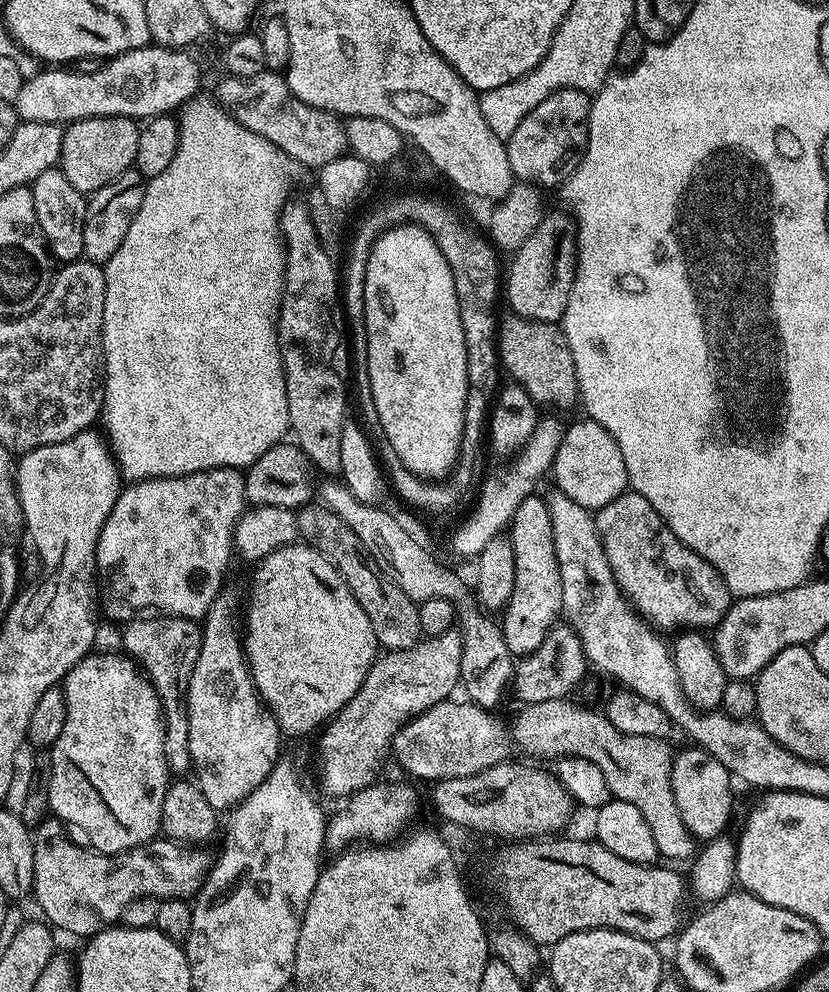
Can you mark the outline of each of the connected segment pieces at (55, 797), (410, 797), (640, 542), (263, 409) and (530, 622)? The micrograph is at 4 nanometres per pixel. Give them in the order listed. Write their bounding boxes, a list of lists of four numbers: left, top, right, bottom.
[[48,654,170,856],[324,782,416,850],[594,490,734,633],[101,98,302,482],[502,495,564,658]]

